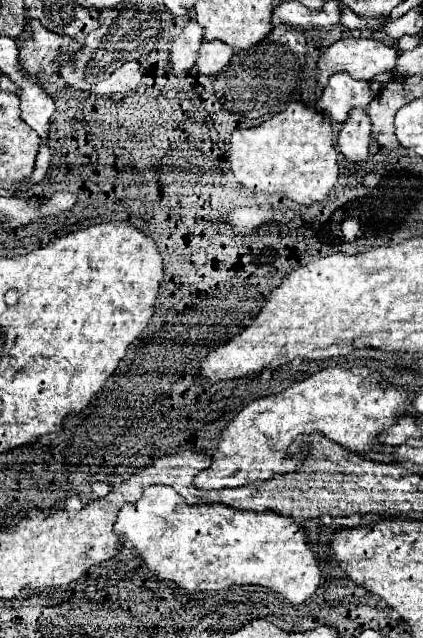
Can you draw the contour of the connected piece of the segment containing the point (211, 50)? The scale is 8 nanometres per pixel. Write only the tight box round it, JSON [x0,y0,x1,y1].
[195,40,235,76]

